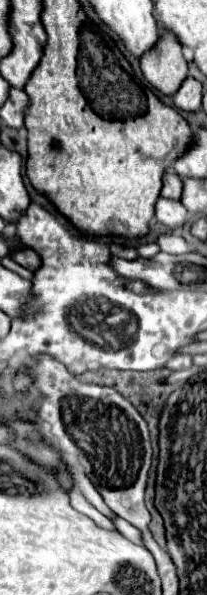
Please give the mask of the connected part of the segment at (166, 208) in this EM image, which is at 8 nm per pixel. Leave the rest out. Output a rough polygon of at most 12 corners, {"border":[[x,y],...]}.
{"border":[[159,198],[155,216],[169,232],[181,232],[189,212],[181,202]]}

